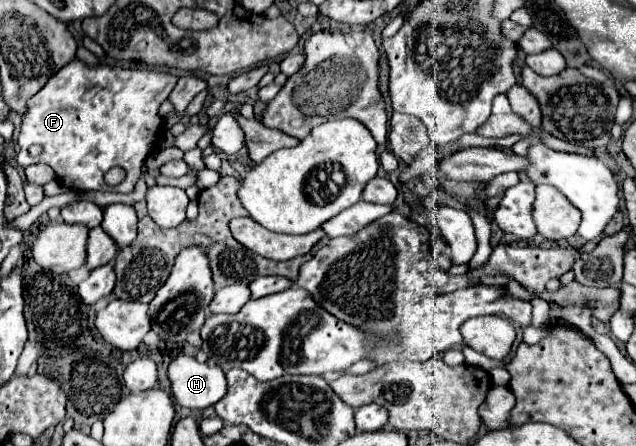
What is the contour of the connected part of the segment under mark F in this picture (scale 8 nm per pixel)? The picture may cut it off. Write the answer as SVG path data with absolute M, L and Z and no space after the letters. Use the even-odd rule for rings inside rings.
M73 59L73 63L67 63L49 83L29 99L27 113L23 117L21 133L19 133L19 147L17 163L21 167L27 167L31 163L45 163L53 167L59 183L73 189L73 191L117 191L117 193L133 193L135 183L141 175L141 163L143 159L159 145L163 119L157 115L159 105L169 97L177 83L175 75L169 75L165 71L155 69L121 69L121 67L109 67L99 65L95 69L85 67L79 59ZM39 147L41 151L37 155L31 155L29 149ZM111 167L123 167L127 171L127 177L121 185L107 185L103 175Z

